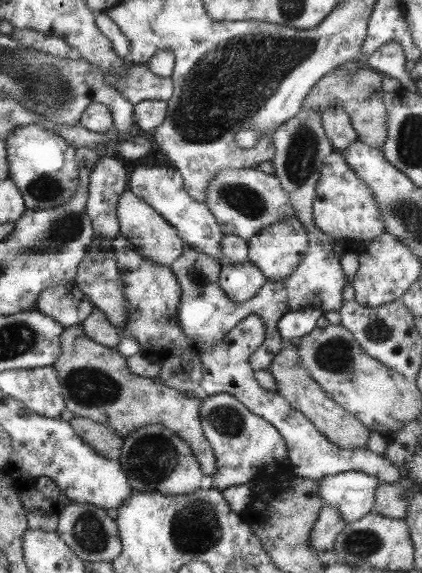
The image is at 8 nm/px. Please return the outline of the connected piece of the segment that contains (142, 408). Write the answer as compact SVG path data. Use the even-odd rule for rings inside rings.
M82 324L63 328L60 335L60 354L57 356L53 367L56 369L60 381L65 409L70 410L75 417L89 418L94 422L106 424L120 439L126 439L139 428L144 428L150 424L160 424L188 444L204 475L212 476L216 472L216 457L214 457L211 444L204 437L200 422L202 399L187 396L179 390L168 388L159 377L142 378L130 372L127 359L118 352L118 349L102 346L88 338Z

